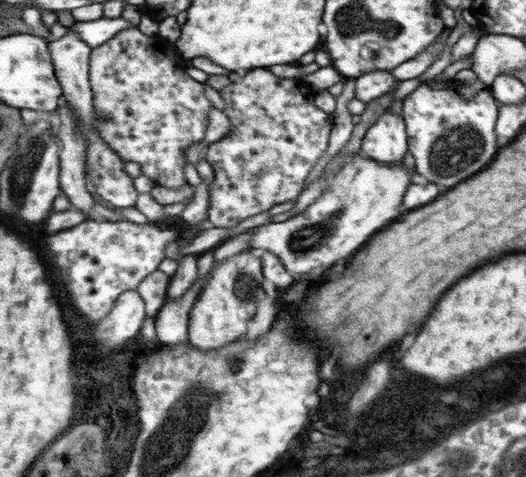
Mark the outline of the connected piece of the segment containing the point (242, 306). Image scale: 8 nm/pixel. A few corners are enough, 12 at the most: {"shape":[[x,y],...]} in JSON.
{"shape":[[264,252],[214,261],[188,314],[188,341],[219,350],[247,333]]}

